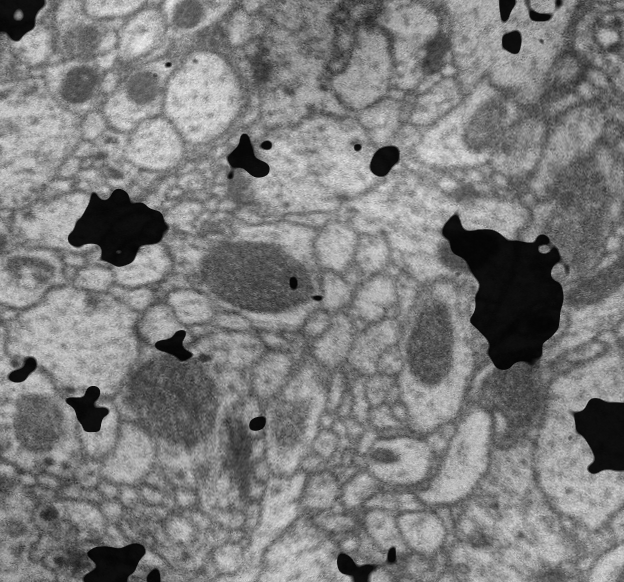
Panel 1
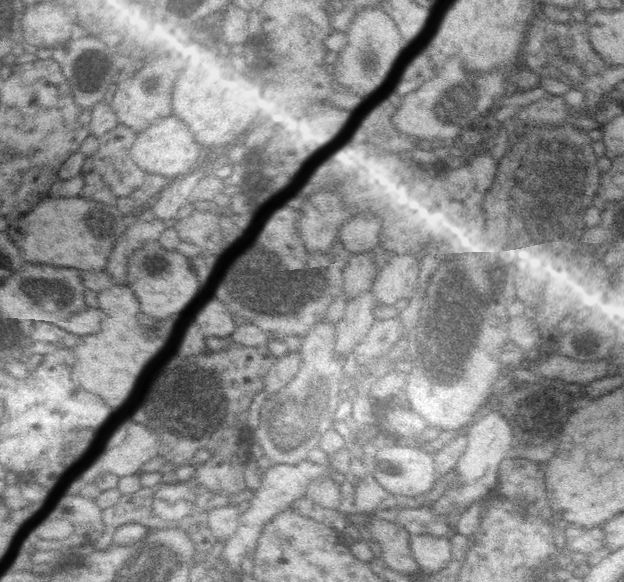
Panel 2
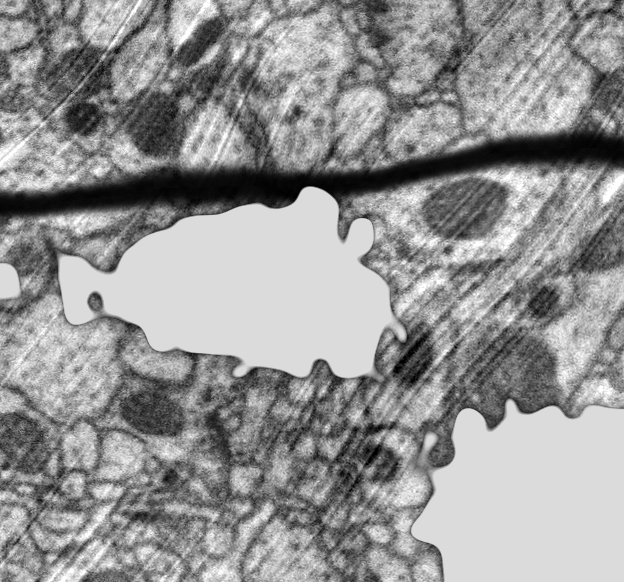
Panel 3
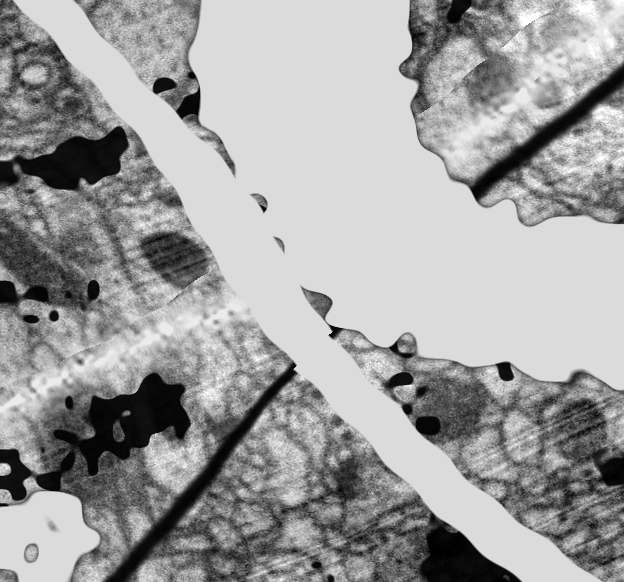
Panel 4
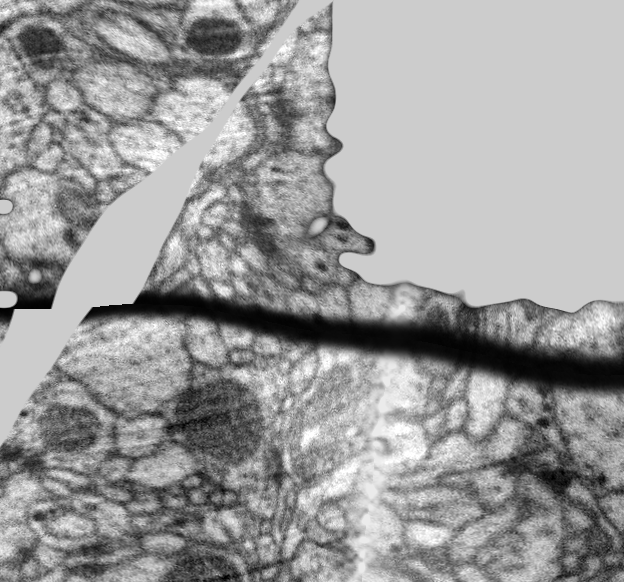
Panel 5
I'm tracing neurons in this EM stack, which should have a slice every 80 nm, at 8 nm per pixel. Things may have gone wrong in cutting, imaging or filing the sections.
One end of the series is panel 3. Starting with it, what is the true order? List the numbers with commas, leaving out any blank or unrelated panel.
3, 4, 1, 2, 5

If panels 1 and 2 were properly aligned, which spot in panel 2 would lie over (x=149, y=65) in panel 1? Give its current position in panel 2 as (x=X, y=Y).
(x=164, y=57)

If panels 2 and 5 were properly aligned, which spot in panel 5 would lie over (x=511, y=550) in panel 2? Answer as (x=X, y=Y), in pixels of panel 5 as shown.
(x=551, y=529)

